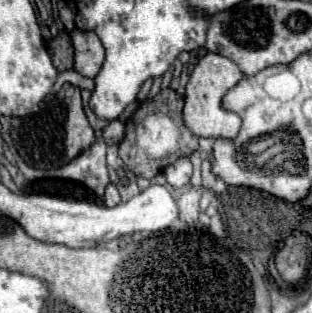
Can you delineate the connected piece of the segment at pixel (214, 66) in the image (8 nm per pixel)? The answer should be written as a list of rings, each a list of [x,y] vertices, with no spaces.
[[[208,52],[206,56],[202,56],[194,68],[194,72],[190,74],[190,80],[186,84],[186,104],[184,104],[184,122],[186,126],[192,130],[192,134],[202,136],[202,138],[236,138],[240,126],[242,126],[242,118],[236,112],[230,112],[222,106],[222,98],[224,94],[236,86],[242,80],[242,72],[240,68],[220,56],[220,54],[212,54]]]

